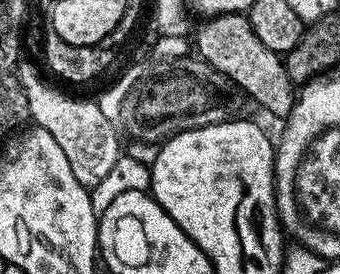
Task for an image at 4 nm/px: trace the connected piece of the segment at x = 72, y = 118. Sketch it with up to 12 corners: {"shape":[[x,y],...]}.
{"shape":[[18,80],[30,119],[60,145],[76,181],[100,185],[118,160],[119,128],[97,102]]}

